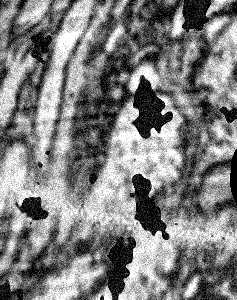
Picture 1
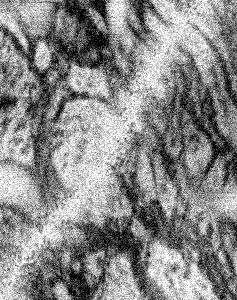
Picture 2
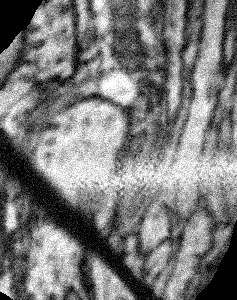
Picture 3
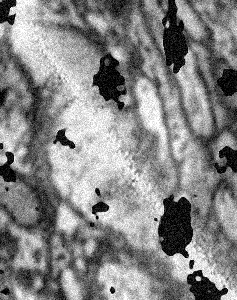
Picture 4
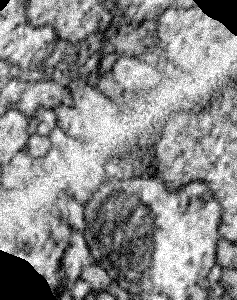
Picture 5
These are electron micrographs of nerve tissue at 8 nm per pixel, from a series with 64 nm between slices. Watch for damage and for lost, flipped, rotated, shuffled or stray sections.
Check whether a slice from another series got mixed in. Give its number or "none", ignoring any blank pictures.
5

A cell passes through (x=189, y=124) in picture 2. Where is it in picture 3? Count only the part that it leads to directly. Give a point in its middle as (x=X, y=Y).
(x=156, y=225)

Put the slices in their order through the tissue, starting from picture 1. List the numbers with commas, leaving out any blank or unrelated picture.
1, 3, 2, 4

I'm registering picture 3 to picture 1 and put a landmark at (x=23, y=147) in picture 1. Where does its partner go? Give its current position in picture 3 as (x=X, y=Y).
(x=153, y=220)

